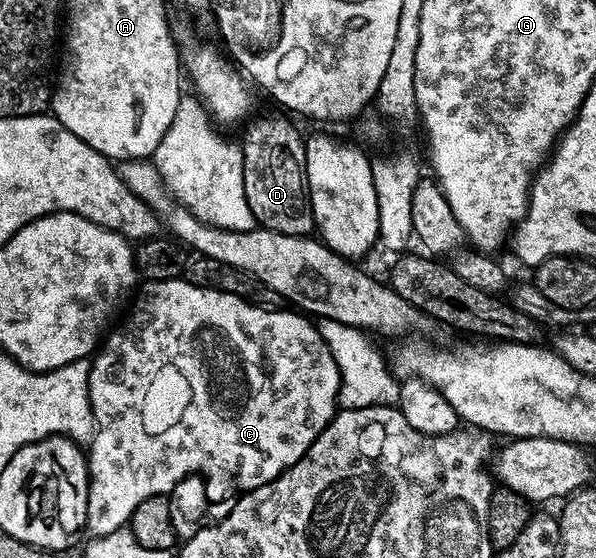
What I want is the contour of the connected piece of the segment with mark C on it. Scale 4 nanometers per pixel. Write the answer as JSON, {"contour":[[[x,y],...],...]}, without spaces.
{"contour":[[[173,278],[168,280],[170,286],[162,286],[162,302],[170,302],[170,310],[162,306],[162,314],[158,314],[158,286],[150,286],[146,294],[138,290],[136,295],[142,302],[138,302],[138,310],[130,310],[134,313],[134,318],[124,318],[119,330],[111,329],[93,359],[90,368],[90,407],[94,413],[95,428],[94,437],[88,443],[90,487],[84,526],[87,531],[91,530],[94,538],[103,538],[123,529],[129,523],[132,512],[136,512],[136,508],[140,508],[144,500],[161,494],[169,495],[176,484],[180,484],[180,480],[191,476],[201,476],[203,479],[231,478],[242,492],[255,490],[276,480],[289,466],[305,456],[310,445],[318,439],[322,429],[334,419],[339,409],[338,365],[328,344],[320,336],[317,325],[305,313],[295,312],[290,308],[265,310],[264,307],[249,302],[251,299],[241,294],[200,287],[194,290],[197,285],[191,282],[178,286],[181,280],[182,278]]]}

